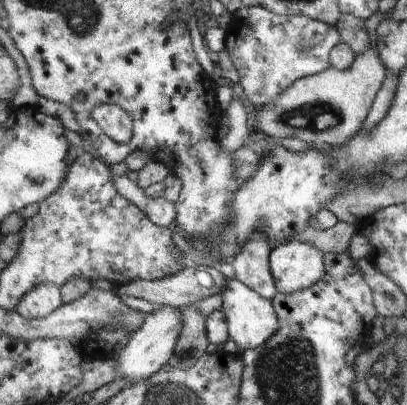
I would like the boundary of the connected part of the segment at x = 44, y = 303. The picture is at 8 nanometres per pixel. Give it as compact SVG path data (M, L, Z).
M46 283L32 289L17 310L28 319L38 319L51 316L64 307L64 304L66 301L64 301L62 287L56 283Z

